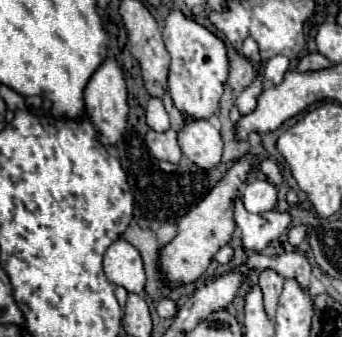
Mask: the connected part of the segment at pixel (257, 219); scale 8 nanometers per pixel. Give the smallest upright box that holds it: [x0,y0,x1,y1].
[234,198,292,250]

